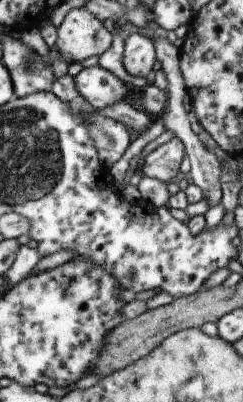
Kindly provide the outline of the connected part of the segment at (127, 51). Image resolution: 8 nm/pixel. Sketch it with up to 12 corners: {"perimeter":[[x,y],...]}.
{"perimeter":[[148,38],[123,40],[122,65],[132,77],[146,77],[155,49]]}

